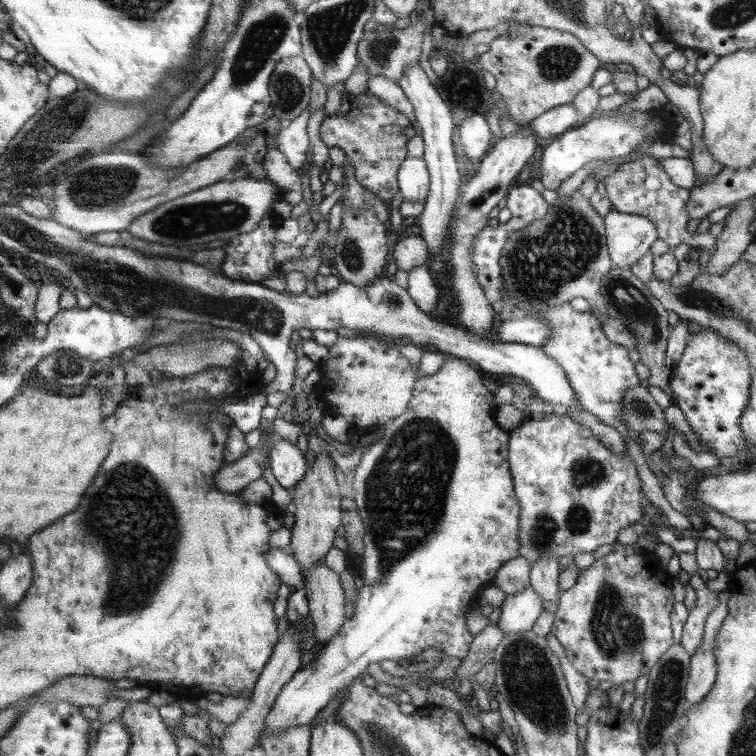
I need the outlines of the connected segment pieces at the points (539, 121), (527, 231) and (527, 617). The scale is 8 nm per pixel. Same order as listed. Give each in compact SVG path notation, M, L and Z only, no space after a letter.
M574 104L551 108L532 120L532 128L541 141L552 140L567 130L581 127L585 122L579 117Z
M574 191L572 197L558 198L555 205L549 205L547 215L531 222L526 228L512 232L507 244L502 250L502 265L504 288L508 300L512 302L515 317L539 318L540 314L548 312L552 307L570 303L573 299L584 298L589 304L591 314L598 322L610 318L608 308L602 293L603 276L614 266L612 259L608 258L607 234L604 234L604 218L592 210L590 202L579 191Z
M529 586L524 592L506 596L496 625L504 634L526 632L536 624L542 611L542 599Z

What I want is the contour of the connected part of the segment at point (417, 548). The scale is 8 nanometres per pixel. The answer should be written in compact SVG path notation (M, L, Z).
M446 353L446 362L442 364L442 368L439 371L430 376L420 377L420 380L416 381L415 395L412 396L407 411L398 416L398 418L386 423L381 441L366 447L360 463L350 474L355 492L353 499L356 501L359 515L363 517L366 525L366 535L363 540L366 550L361 560L359 573L364 578L365 583L359 590L356 599L356 611L343 624L341 631L334 639L324 646L319 646L318 660L311 662L306 668L296 671L293 674L293 678L288 681L288 684L283 686L282 692L276 697L272 709L268 711L264 719L258 742L254 746L260 746L260 738L263 738L263 736L283 734L292 726L309 726L318 716L318 712L328 706L328 702L335 698L344 687L350 685L356 678L360 678L371 662L380 663L382 660L399 662L400 659L419 655L428 647L438 647L446 657L458 657L460 660L466 658L474 637L470 635L470 631L466 626L465 613L476 605L480 592L492 583L495 576L499 574L500 567L510 559L518 557L520 548L522 548L522 544L519 543L519 532L522 530L522 527L520 527L522 505L519 504L519 499L515 492L513 476L510 476L508 434L504 432L504 429L500 430L502 426L499 425L498 418L494 418L494 416L498 416L496 404L494 404L494 396L490 394L490 389L487 385L482 384L480 374L472 366L468 366L463 359Z

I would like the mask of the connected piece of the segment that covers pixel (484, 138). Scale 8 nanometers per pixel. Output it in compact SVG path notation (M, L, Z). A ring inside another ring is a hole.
M482 114L469 116L465 122L460 124L460 142L466 156L475 162L475 158L484 158L489 153L493 135L490 134L490 128Z

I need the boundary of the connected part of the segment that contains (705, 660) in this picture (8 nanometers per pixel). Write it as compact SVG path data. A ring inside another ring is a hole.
M698 651L691 656L686 700L695 705L706 696L717 679L717 660L710 651Z

